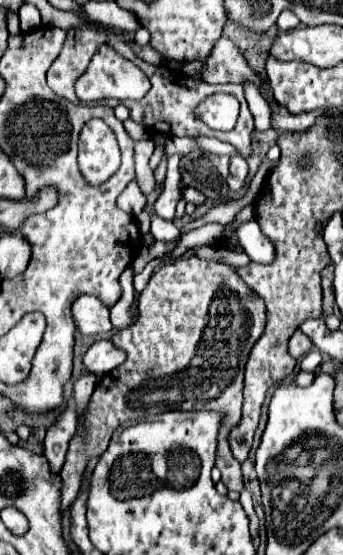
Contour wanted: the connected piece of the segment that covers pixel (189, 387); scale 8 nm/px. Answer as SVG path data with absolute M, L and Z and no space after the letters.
M189 256L171 260L153 272L139 300L137 322L127 330L117 330L111 338L127 354L127 360L99 378L85 408L83 426L69 442L61 468L61 508L67 510L77 498L85 466L107 450L111 434L123 422L167 410L225 412L215 466L221 470L223 484L241 492L241 464L231 454L229 432L241 420L243 368L255 340L263 334L265 322L263 300L243 284L231 266Z

